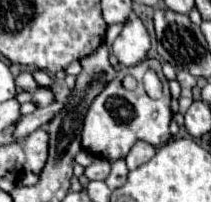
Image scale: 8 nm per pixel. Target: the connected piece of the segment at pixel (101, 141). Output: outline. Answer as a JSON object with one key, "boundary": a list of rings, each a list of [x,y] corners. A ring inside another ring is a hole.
{"boundary":[[[144,59],[142,63],[134,65],[134,67],[126,67],[120,69],[116,79],[110,81],[104,91],[94,99],[94,103],[88,109],[88,115],[84,119],[84,129],[82,129],[82,145],[88,153],[96,155],[96,157],[104,157],[108,161],[116,161],[116,159],[124,159],[128,155],[128,151],[132,149],[132,145],[136,141],[146,141],[154,147],[164,145],[170,139],[170,131],[168,131],[168,123],[172,119],[172,111],[170,111],[170,91],[168,91],[168,79],[162,75],[162,63],[158,59]],[[148,69],[154,69],[162,81],[164,87],[164,97],[162,99],[150,99],[144,91],[142,85],[142,77]],[[126,75],[136,77],[138,87],[134,91],[126,91],[122,87],[122,79]]]}

